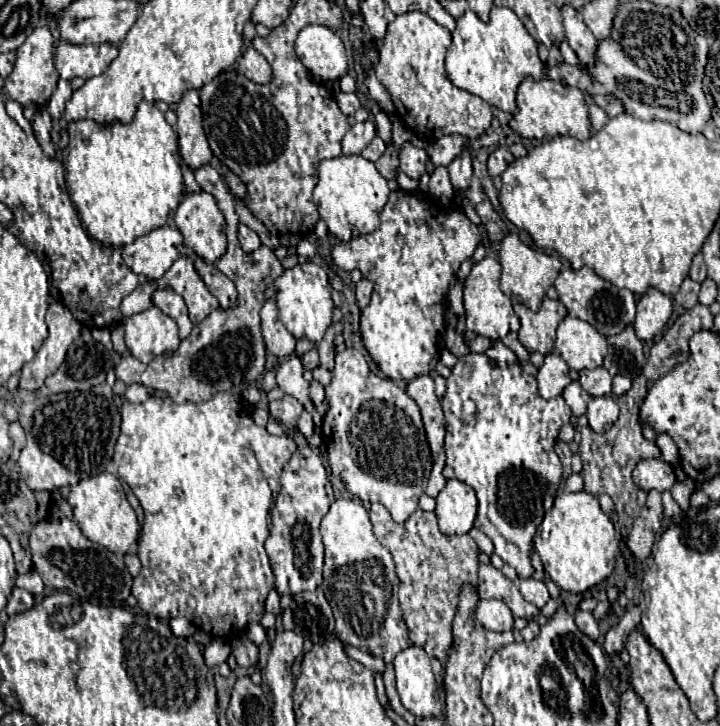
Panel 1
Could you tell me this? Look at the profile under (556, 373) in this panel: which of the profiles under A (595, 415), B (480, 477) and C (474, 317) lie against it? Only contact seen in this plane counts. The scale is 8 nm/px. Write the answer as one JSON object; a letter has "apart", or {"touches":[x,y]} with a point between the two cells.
{"A":"apart","B":{"touches":[541,395]},"C":"apart"}

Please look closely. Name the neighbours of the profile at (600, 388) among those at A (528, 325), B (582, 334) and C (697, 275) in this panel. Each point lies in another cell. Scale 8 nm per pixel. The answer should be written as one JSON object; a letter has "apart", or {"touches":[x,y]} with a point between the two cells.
{"A":"apart","B":{"touches":[590,368]},"C":"apart"}

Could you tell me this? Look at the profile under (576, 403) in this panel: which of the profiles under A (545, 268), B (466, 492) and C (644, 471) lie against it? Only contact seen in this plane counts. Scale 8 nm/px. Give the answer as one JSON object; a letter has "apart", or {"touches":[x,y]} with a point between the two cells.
{"A":"apart","B":"apart","C":"apart"}

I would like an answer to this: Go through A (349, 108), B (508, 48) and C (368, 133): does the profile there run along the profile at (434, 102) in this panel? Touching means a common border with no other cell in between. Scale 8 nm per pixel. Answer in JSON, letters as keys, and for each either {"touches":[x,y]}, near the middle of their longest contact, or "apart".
{"A":"apart","B":{"touches":[453,83]},"C":"apart"}

